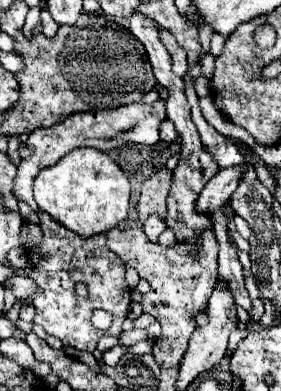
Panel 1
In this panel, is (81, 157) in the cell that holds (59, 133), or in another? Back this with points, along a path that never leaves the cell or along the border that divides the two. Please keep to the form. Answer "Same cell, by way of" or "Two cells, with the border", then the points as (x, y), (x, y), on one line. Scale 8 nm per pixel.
Two cells, with the border (39, 211), (39, 206), (34, 200), (33, 183), (35, 177), (44, 168), (53, 166), (58, 160), (72, 153), (76, 148), (90, 147), (110, 153)

